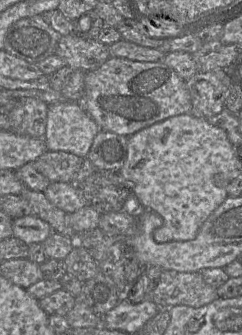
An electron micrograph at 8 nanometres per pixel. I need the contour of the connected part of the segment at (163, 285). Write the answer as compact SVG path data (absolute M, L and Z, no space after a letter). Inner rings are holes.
M163 271L151 299L161 308L184 305L194 308L218 298L217 289L206 283L201 272Z

